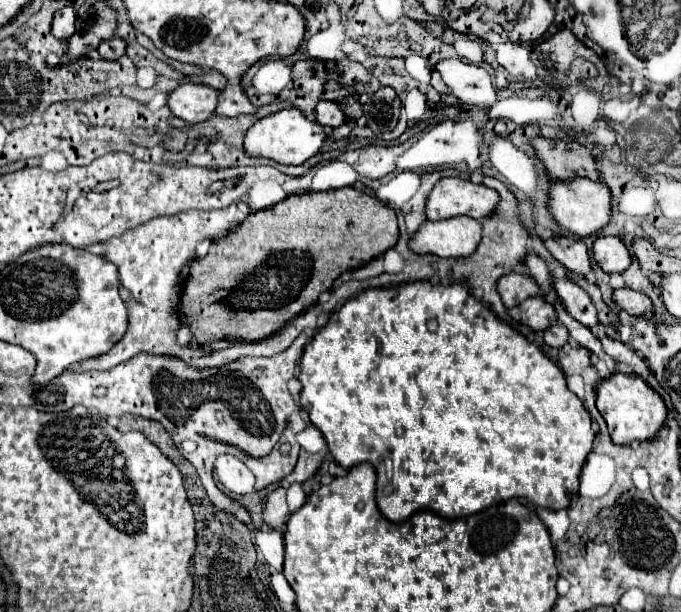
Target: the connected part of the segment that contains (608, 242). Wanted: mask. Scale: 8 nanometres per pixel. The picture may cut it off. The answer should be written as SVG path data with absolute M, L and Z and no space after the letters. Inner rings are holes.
M600 235L594 241L592 257L604 273L620 273L626 267L630 267L630 263L632 263L628 249L624 247L624 243L618 237Z

